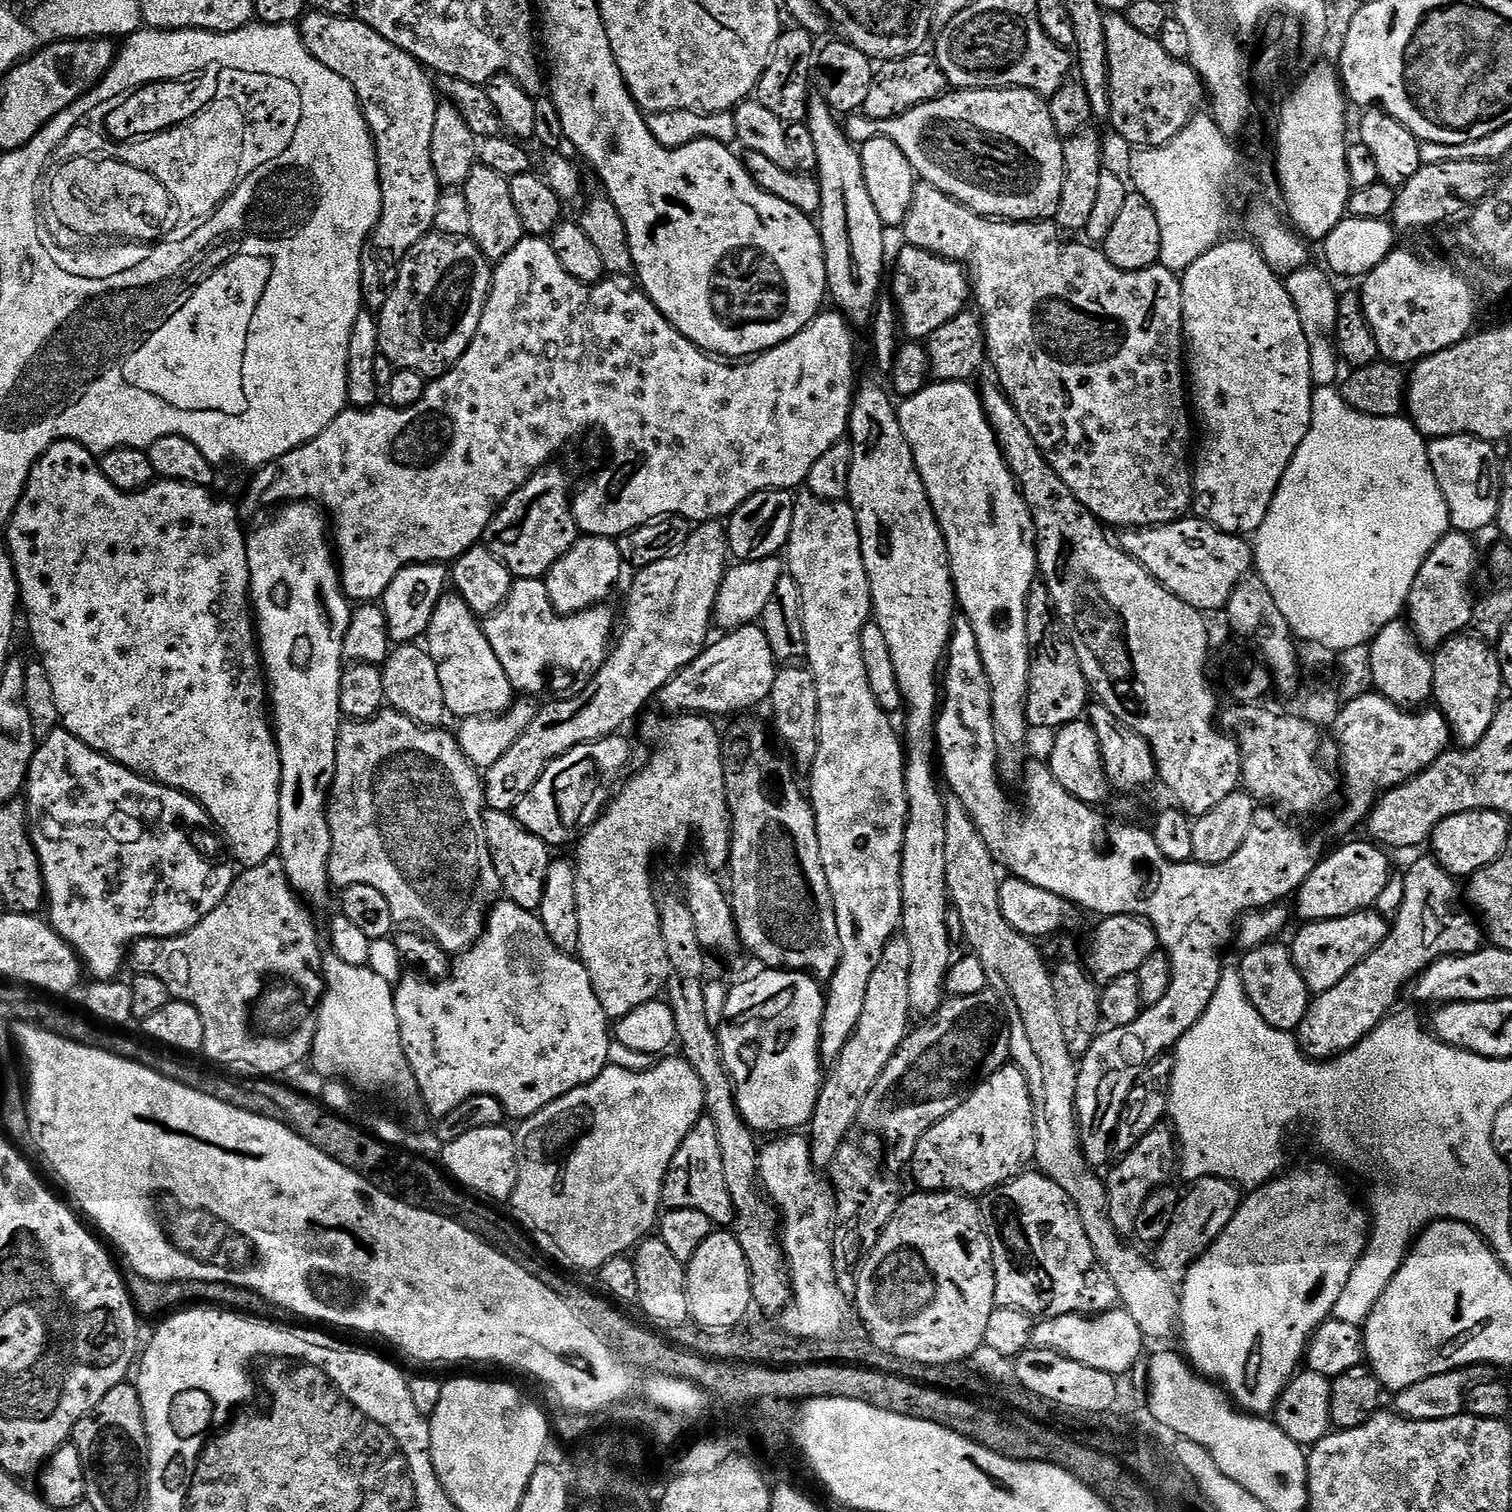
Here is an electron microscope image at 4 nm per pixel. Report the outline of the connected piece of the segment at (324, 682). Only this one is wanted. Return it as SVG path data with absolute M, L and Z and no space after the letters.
M288 502L280 510L277 516L270 517L265 524L258 525L246 536L250 604L258 629L258 651L266 673L270 716L274 721L274 735L282 766L278 855L293 890L307 898L320 896L330 888L328 859L332 853L332 835L328 825L328 801L336 773L336 733L342 723L338 702L340 674L345 663L342 642L353 609L340 586L340 569L330 543L330 528L321 509L312 502Z

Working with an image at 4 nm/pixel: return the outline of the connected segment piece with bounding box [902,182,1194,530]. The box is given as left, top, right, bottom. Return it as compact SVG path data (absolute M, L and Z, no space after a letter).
M923 182L917 183L914 190L914 198L912 205L908 211L908 217L905 218L902 225L902 233L909 245L914 248L921 248L927 252L933 252L936 256L943 256L946 260L955 260L957 264L966 266L970 273L971 279L974 281L974 304L978 309L979 315L982 317L984 325L984 342L986 345L986 356L996 367L996 372L1000 375L998 379L999 387L1003 388L1008 399L1012 401L1012 405L1018 410L1018 414L1022 418L1022 422L1026 422L1026 430L1030 430L1034 442L1038 442L1038 450L1042 450L1042 454L1046 458L1046 462L1056 473L1062 478L1062 482L1066 482L1069 490L1080 497L1082 506L1086 506L1089 512L1096 517L1097 520L1105 525L1117 524L1117 529L1125 528L1155 528L1158 524L1173 524L1175 520L1181 519L1185 515L1187 508L1191 509L1194 504L1194 489L1192 487L1192 474L1194 471L1193 465L1190 463L1190 448L1188 452L1188 443L1193 443L1194 440L1194 420L1190 415L1190 404L1186 399L1186 337L1184 334L1184 307L1182 306L1182 290L1180 289L1181 277L1175 272L1166 270L1159 266L1151 268L1143 268L1137 272L1127 272L1118 266L1114 266L1108 261L1107 256L1099 247L1093 246L1091 243L1083 242L1084 244L1064 244L1061 229L1052 222L1005 222L999 218L989 218L979 216L976 212L971 212L965 204L959 204L953 196L948 196L942 190L938 190L932 184Z

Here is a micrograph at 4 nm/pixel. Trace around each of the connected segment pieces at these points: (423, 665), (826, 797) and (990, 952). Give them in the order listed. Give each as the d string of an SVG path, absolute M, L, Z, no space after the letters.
M416 642L393 647L382 665L382 686L387 707L391 711L400 712L421 728L434 728L445 723L443 720L448 707L442 698L438 668L434 666L434 658L430 658L427 647Z
M811 494L797 495L792 505L792 521L790 522L790 534L786 545L788 560L786 559L786 572L794 578L794 582L800 591L800 613L802 614L802 626L804 627L804 637L806 638L806 667L812 673L814 686L818 690L818 734L820 735L820 745L816 761L812 764L810 775L812 775L812 792L810 791L810 803L812 812L816 816L816 833L818 834L818 850L822 854L822 866L826 870L826 882L830 886L832 895L832 905L834 914L838 922L838 938L842 942L840 951L840 961L838 970L826 984L826 995L824 998L824 1017L820 1023L820 1055L825 1061L835 1062L842 1054L843 1047L847 1040L854 1034L858 1018L862 1015L862 1006L866 997L867 983L874 968L878 966L879 958L882 956L883 948L888 941L897 935L902 921L902 850L904 849L904 831L908 821L908 799L906 798L906 782L904 781L904 761L906 753L902 747L901 737L892 729L889 713L880 709L874 694L870 690L870 678L866 678L866 662L862 662L862 630L869 624L872 610L872 591L870 582L866 574L866 566L862 558L862 546L860 545L860 531L856 515L851 503L842 500L820 500Z
M957 795L944 797L946 812L946 876L949 901L958 914L971 953L980 960L987 987L999 998L1008 1020L1011 1061L1022 1070L1030 1086L1034 1106L1035 1163L1072 1200L1080 1221L1094 1246L1098 1263L1110 1274L1120 1295L1119 1303L1141 1328L1143 1337L1164 1340L1178 1328L1178 1292L1151 1259L1135 1252L1125 1237L1119 1236L1108 1217L1108 1189L1105 1181L1095 1176L1080 1144L1080 1128L1076 1124L1077 1061L1069 1053L1058 1019L1051 971L1041 952L1029 937L1016 931L1002 914L999 902L1000 874L998 866L974 826L969 812Z

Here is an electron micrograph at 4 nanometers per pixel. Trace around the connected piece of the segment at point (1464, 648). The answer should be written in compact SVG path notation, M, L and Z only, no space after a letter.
M1461 634L1435 649L1432 669L1432 700L1435 707L1446 718L1455 743L1464 750L1475 748L1482 742L1482 738L1486 738L1486 730L1490 730L1502 703L1500 692L1505 691L1505 686L1499 655L1491 643L1472 634Z

